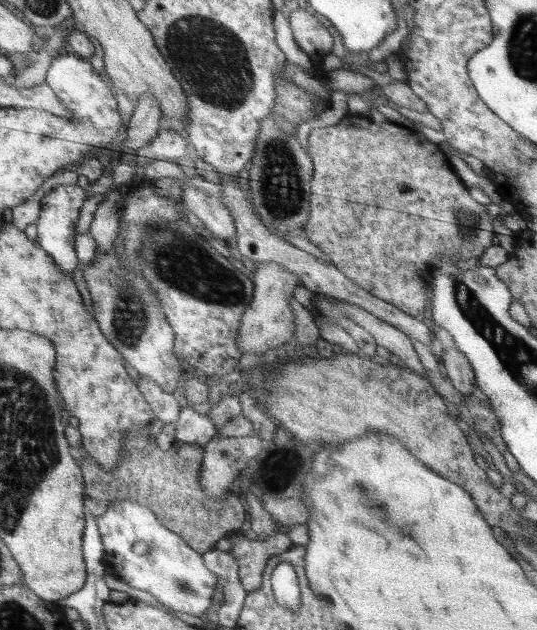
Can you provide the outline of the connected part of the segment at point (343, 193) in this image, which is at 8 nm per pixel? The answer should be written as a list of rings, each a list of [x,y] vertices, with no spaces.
[[[348,111],[338,124],[312,130],[308,134],[308,143],[308,154],[313,159],[315,169],[313,179],[310,181],[310,212],[309,217],[307,217],[307,224],[304,227],[307,239],[313,245],[316,245],[316,248],[319,248],[329,258],[335,268],[343,272],[343,275],[355,281],[357,286],[365,289],[378,299],[395,306],[407,315],[422,319],[427,299],[430,298],[433,260],[445,254],[449,255],[449,258],[455,258],[455,260],[461,259],[462,263],[466,264],[467,261],[473,262],[474,258],[479,260],[492,245],[494,231],[492,221],[487,214],[487,208],[473,199],[468,192],[468,188],[451,169],[447,155],[439,150],[437,145],[428,140],[419,129],[407,128],[389,121],[374,121],[369,117],[363,117]]]

